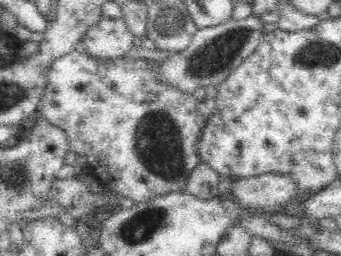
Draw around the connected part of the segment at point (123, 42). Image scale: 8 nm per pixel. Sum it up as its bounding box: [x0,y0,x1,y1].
[79,17,135,59]

